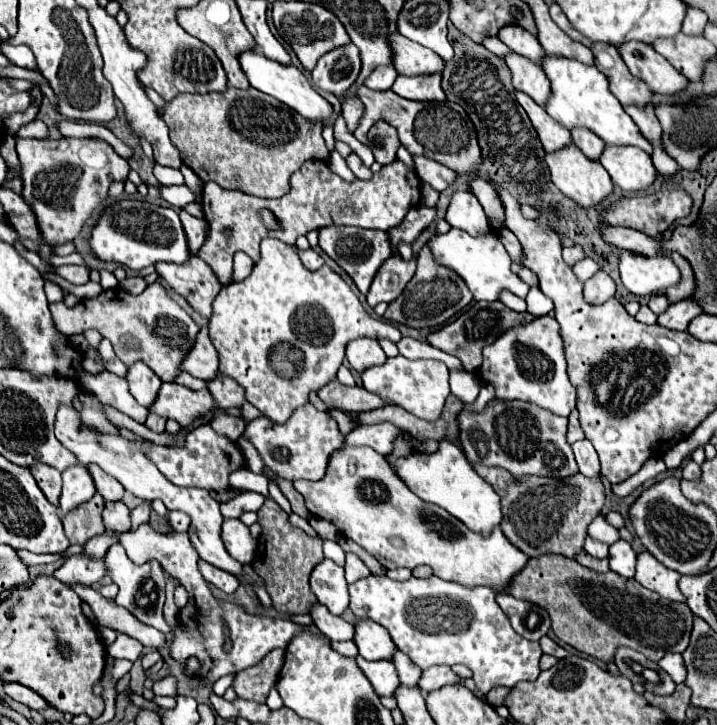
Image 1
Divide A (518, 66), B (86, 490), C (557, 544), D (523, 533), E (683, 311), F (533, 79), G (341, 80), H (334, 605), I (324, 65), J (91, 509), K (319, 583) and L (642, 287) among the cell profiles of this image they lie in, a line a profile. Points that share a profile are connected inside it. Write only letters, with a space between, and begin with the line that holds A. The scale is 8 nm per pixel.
A F
B
C D
E
G I
H K
J
L

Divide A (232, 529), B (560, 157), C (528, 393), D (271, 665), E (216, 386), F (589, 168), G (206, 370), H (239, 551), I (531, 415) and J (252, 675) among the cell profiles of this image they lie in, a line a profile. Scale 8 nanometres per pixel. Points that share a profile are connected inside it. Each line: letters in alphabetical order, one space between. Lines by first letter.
A H
B F
C
D J
E
G
I

